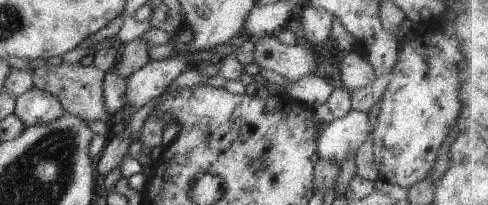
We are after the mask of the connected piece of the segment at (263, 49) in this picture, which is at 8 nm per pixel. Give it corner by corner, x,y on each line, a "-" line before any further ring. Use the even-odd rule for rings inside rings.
275,34
261,36
254,39
254,42
255,63
283,75
288,82
317,73
320,58
311,47
283,44

